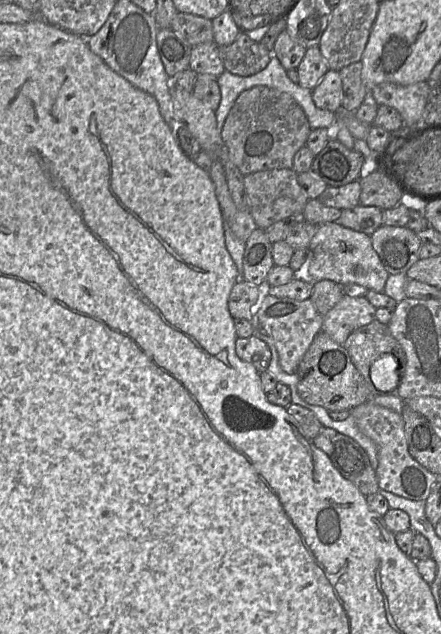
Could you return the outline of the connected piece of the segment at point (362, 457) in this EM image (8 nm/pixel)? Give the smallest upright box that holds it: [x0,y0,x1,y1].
[312,426,378,495]

